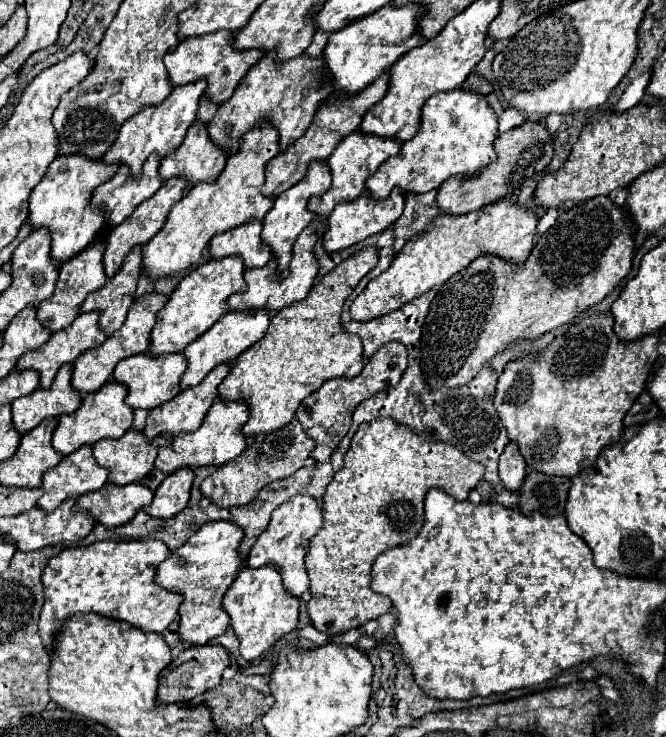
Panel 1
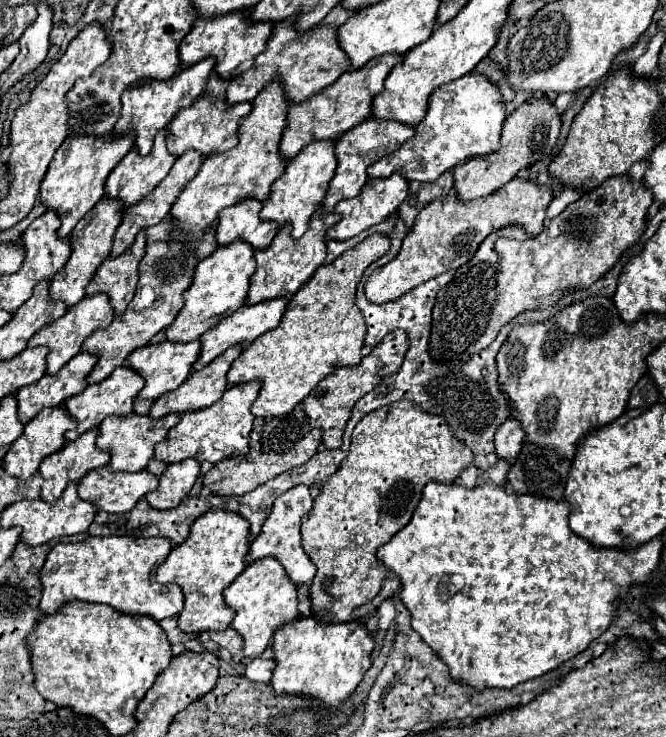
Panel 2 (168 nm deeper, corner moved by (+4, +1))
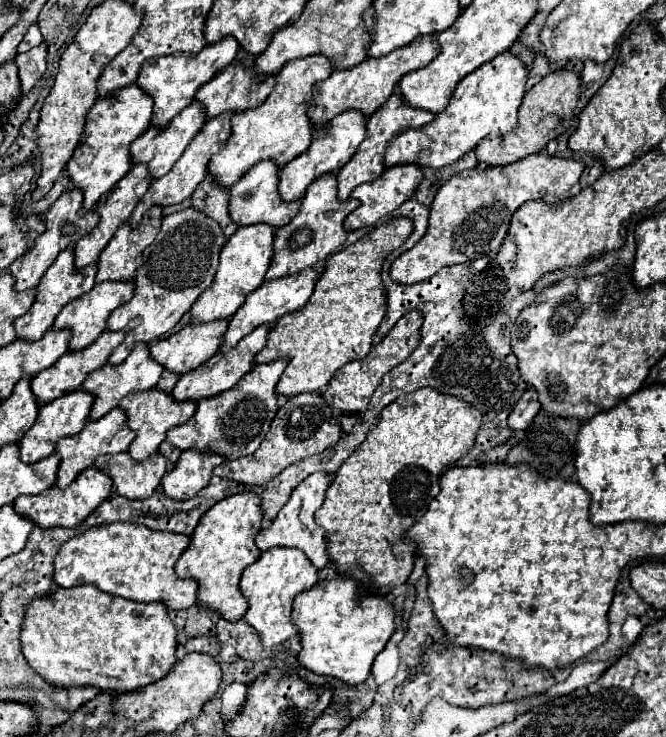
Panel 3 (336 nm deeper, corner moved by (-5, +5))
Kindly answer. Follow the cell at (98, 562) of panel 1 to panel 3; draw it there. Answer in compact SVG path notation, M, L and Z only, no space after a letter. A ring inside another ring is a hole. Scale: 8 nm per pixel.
M110 523L90 527L60 547L60 553L54 559L54 581L60 587L78 587L92 583L104 593L130 601L160 601L174 611L188 609L196 603L198 581L180 579L174 573L174 563L188 545L188 535L154 531L144 525Z

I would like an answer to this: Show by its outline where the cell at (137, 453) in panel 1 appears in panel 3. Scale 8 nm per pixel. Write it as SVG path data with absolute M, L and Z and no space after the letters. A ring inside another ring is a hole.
M156 387L150 391L136 391L136 393L126 395L120 401L120 407L128 413L126 425L130 429L134 429L134 433L136 433L136 439L132 441L132 445L128 449L130 457L136 461L142 461L142 459L154 455L158 451L160 443L166 439L168 429L186 423L196 411L196 403L174 403L174 399L170 399L170 393L164 393Z

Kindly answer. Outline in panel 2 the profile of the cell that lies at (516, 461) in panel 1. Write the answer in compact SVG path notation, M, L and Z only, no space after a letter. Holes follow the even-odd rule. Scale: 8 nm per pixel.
M507 419L495 433L495 453L499 459L513 463L523 445L523 429L519 421Z

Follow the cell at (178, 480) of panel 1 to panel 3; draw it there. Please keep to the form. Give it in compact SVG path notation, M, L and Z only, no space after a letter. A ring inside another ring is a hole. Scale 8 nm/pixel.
M182 451L176 467L162 477L164 495L184 501L196 497L210 479L214 467L222 463L222 455L202 455L202 451Z

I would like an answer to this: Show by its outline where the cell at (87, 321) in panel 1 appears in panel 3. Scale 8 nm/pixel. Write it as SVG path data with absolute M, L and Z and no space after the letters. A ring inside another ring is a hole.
M104 281L104 283L96 283L86 295L70 301L68 305L62 307L62 311L58 313L54 327L52 329L70 329L72 331L72 339L70 339L70 349L72 351L80 351L88 345L92 345L96 341L96 337L106 329L106 321L110 317L110 313L120 307L122 303L130 301L134 295L134 283L132 281Z

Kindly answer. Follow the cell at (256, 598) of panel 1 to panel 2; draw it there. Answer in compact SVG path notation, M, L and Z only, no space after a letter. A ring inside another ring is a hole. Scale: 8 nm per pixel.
M265 557L245 567L245 571L223 591L227 607L235 611L231 627L245 641L245 657L259 657L271 643L275 629L299 617L297 611L297 587L289 581L285 569L277 559Z

